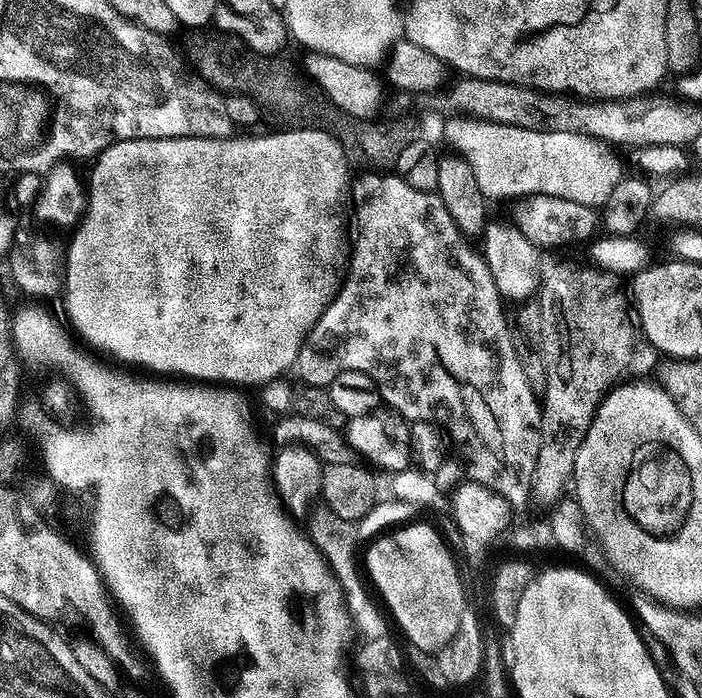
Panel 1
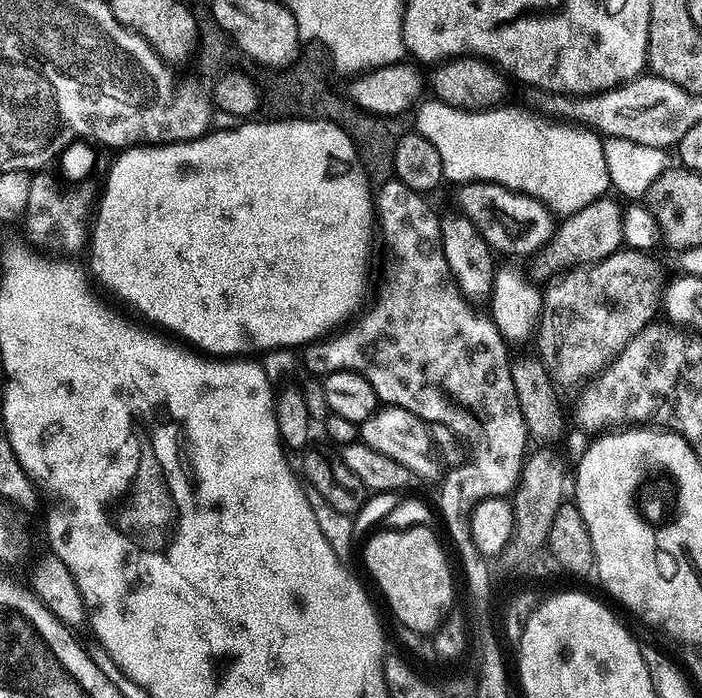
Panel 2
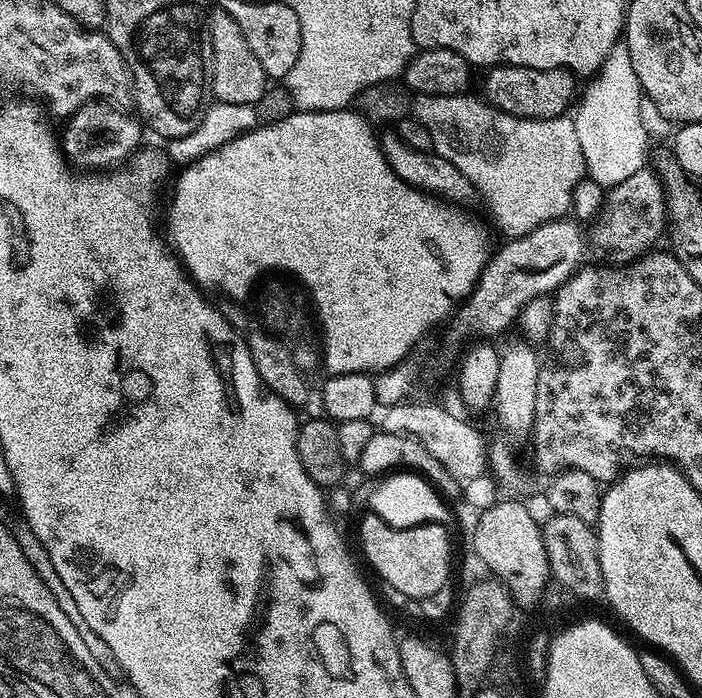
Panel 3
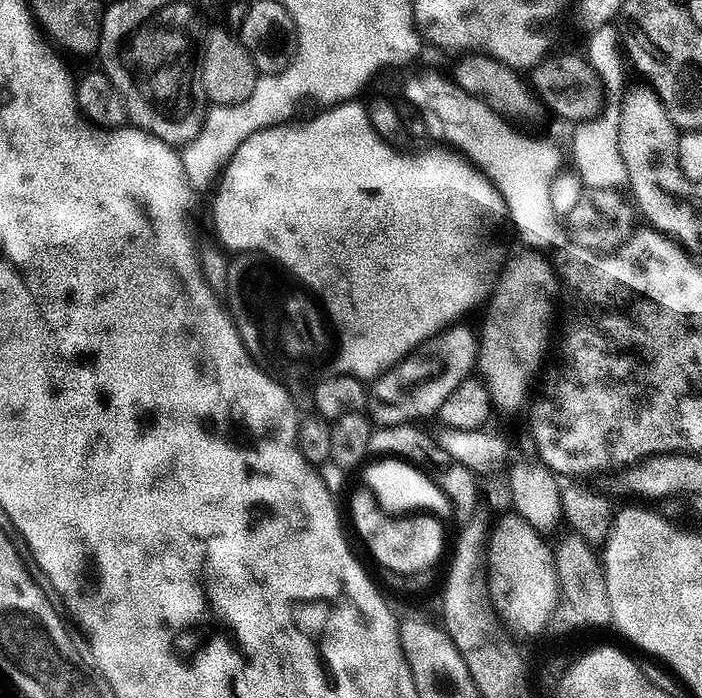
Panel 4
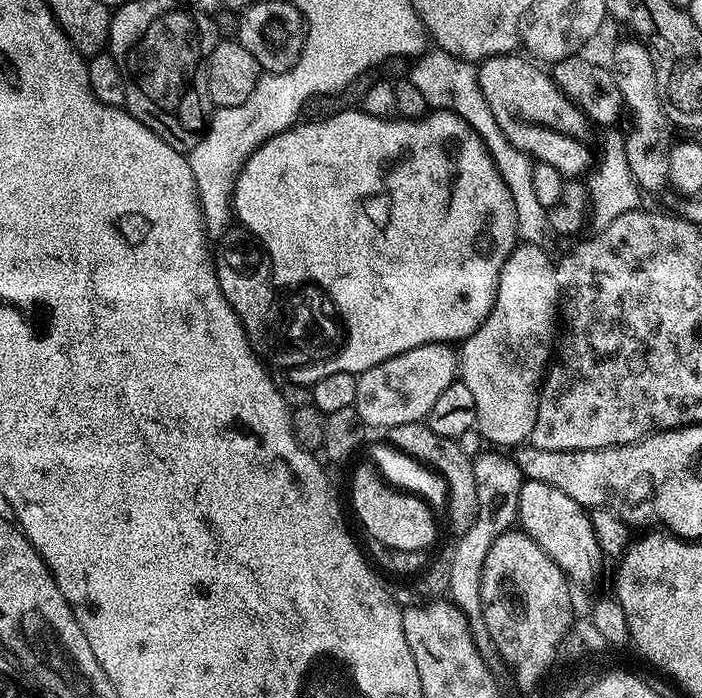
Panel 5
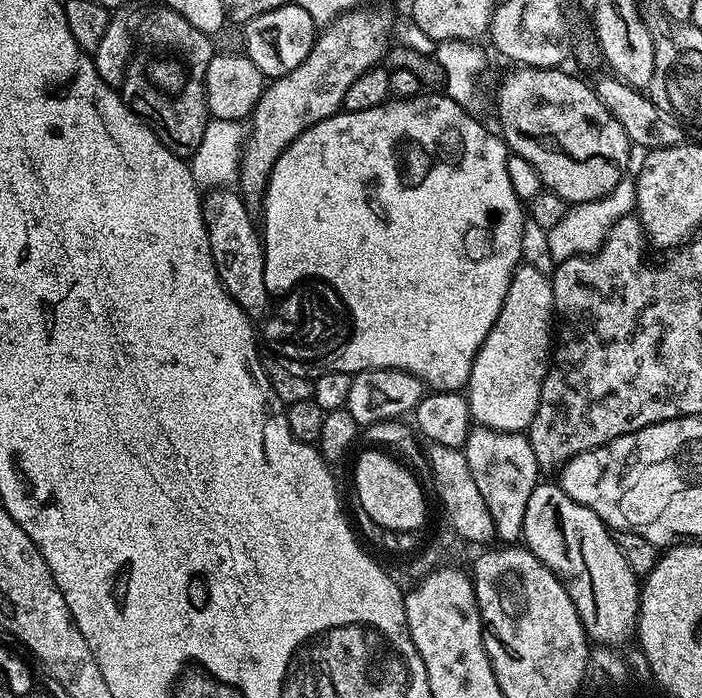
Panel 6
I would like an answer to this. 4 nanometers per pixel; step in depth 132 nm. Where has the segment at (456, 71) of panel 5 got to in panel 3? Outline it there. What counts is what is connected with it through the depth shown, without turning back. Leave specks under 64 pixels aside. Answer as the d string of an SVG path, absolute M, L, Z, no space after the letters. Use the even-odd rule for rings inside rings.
M468 95L415 97L414 119L430 132L435 155L446 158L448 164L462 170L473 189L484 195L505 237L525 236L546 222L567 217L572 206L572 192L586 176L575 119L562 115L549 120L524 120Z

